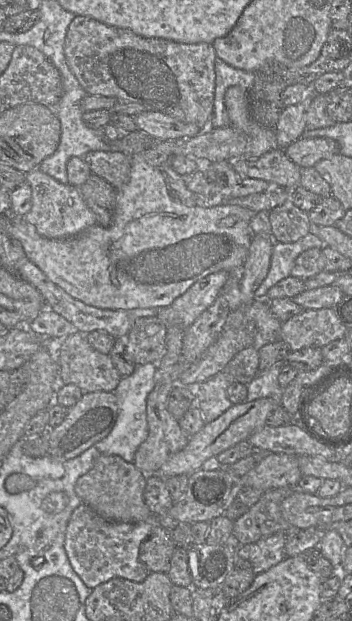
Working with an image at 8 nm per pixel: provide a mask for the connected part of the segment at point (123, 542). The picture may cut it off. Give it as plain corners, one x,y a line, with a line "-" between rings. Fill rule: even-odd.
82,503
70,517
64,548
74,572
88,588
117,577
142,582
150,572
139,560
139,547
154,525
153,515
151,520
135,523
107,521

